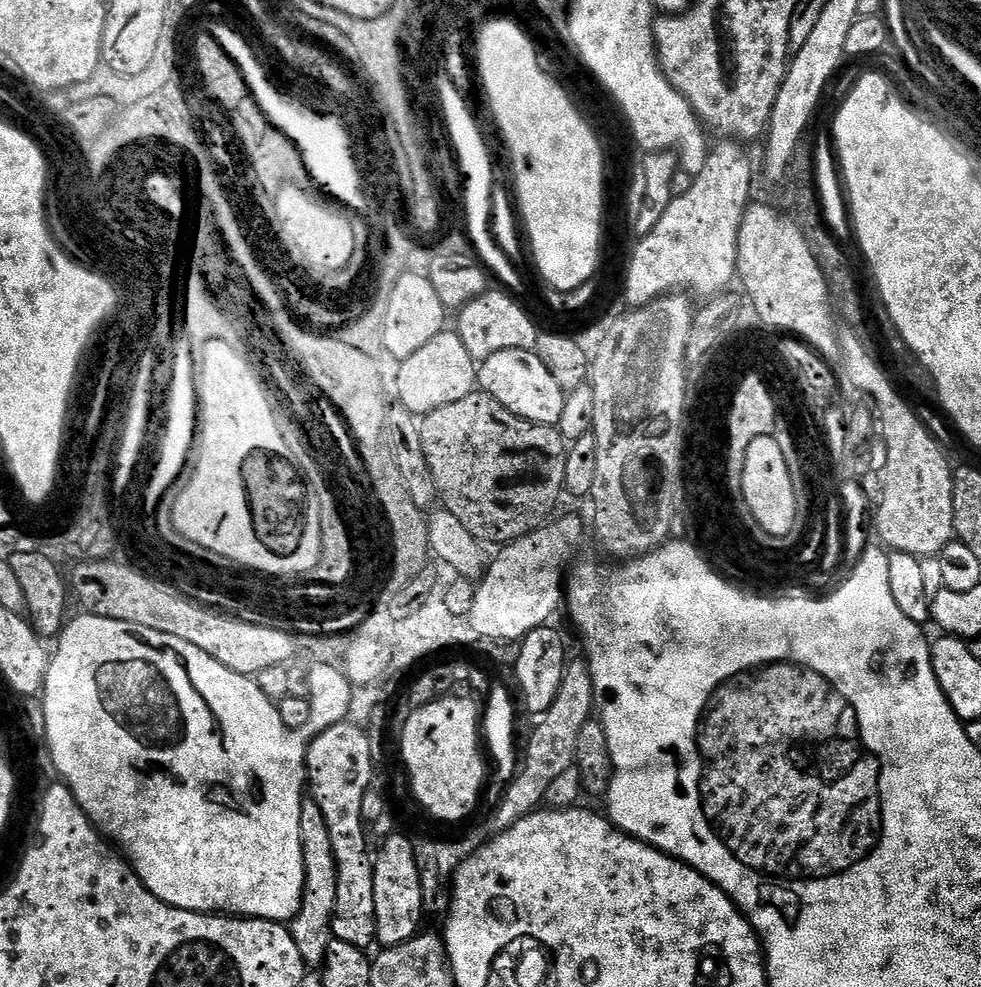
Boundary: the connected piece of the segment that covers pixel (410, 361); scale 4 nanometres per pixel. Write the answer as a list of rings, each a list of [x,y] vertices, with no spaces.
[[[445,330],[434,338],[430,338],[430,342],[426,342],[426,346],[422,346],[422,350],[410,354],[410,358],[399,361],[398,367],[400,369],[396,372],[395,395],[397,392],[400,395],[399,403],[418,418],[422,418],[426,413],[438,410],[442,406],[450,406],[450,402],[458,402],[477,391],[478,388],[478,361],[472,357],[470,350],[466,350],[462,338],[454,330]]]

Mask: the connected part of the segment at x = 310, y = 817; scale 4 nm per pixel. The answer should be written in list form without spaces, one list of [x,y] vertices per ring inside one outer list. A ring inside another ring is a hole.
[[[305,798],[302,802],[302,818],[298,818],[298,834],[302,838],[302,866],[304,867],[304,889],[300,899],[298,914],[290,922],[290,931],[298,946],[298,954],[302,954],[305,965],[316,970],[326,958],[327,944],[333,939],[332,919],[334,906],[338,900],[338,870],[334,862],[334,846],[330,842],[330,826],[326,826],[326,817],[318,810],[318,802]]]

